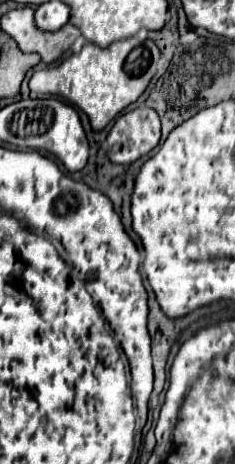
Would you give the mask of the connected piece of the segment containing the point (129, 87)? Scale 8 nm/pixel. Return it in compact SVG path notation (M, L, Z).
M129 37L115 41L105 49L85 43L79 53L71 55L61 65L37 69L29 79L29 89L67 99L87 113L93 131L103 131L127 105L139 99L157 71L159 57L159 47L151 39L139 41L137 37Z

